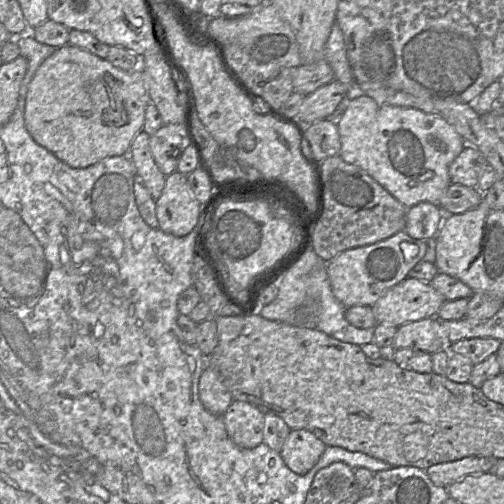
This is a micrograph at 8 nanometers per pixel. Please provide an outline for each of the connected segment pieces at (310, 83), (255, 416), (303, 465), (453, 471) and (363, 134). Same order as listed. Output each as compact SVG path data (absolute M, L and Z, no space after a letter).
M324 59L292 68L293 92L309 95L334 80L334 72Z
M233 400L222 418L228 436L238 447L252 449L263 442L264 412L256 406Z
M298 429L291 430L279 453L291 471L304 475L316 465L326 447L313 433Z
M464 457L457 461L433 465L425 471L433 484L448 488L468 475L491 472L497 460L499 459L490 457Z
M355 93L338 118L339 157L358 166L403 206L420 202L438 205L451 184L448 168L465 147L462 137L443 118L418 109L379 104Z

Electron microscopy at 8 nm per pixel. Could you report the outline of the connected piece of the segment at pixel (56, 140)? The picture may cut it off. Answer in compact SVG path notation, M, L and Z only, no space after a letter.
M58 47L36 70L25 100L24 121L37 144L72 168L86 168L106 157L128 155L135 136L142 131L145 110L151 103L143 73L138 67L124 71L80 47Z

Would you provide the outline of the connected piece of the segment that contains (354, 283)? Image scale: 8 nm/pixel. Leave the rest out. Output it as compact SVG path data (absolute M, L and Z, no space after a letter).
M405 231L376 243L347 249L327 261L326 270L333 295L346 308L354 305L372 306L389 288L408 277L410 270L426 252L426 241L416 240Z

